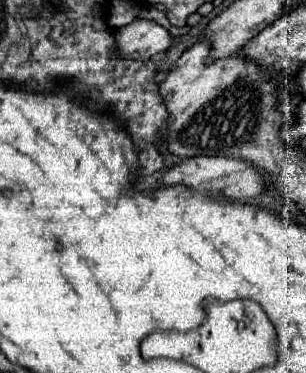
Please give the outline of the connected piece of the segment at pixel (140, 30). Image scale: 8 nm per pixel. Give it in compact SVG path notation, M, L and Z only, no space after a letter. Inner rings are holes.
M136 19L118 29L116 43L122 55L144 61L160 51L166 51L174 43L174 37L166 27L152 19Z

